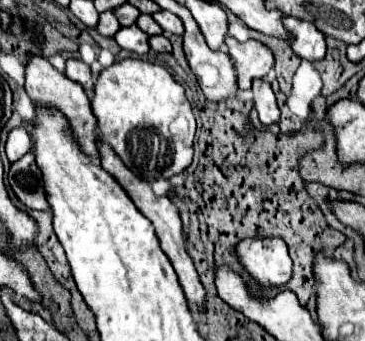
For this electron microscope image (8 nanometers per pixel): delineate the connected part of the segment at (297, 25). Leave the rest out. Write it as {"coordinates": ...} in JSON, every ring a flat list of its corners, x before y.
{"coordinates":[[283,17,283,25,293,37,289,45,297,57,305,61,319,61,325,57,325,35,315,29,313,23,295,17]]}

